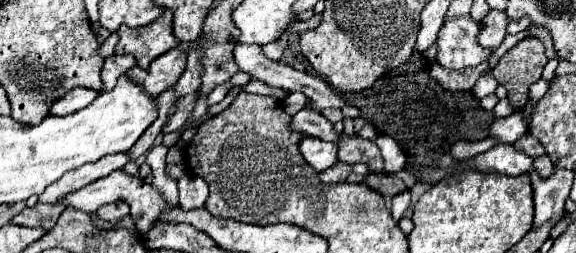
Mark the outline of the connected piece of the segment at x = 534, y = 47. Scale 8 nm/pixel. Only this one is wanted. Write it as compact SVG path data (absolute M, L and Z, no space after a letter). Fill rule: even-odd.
M528 36L508 50L492 68L492 76L508 90L508 100L516 110L522 110L528 102L528 88L540 80L546 62L544 44L538 38ZM528 52L534 52L532 62L528 62Z

